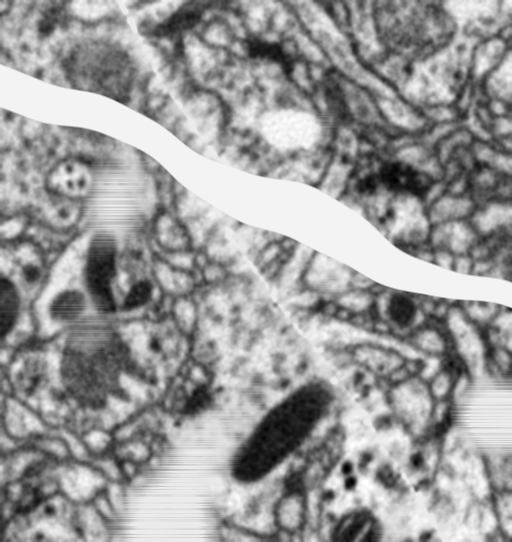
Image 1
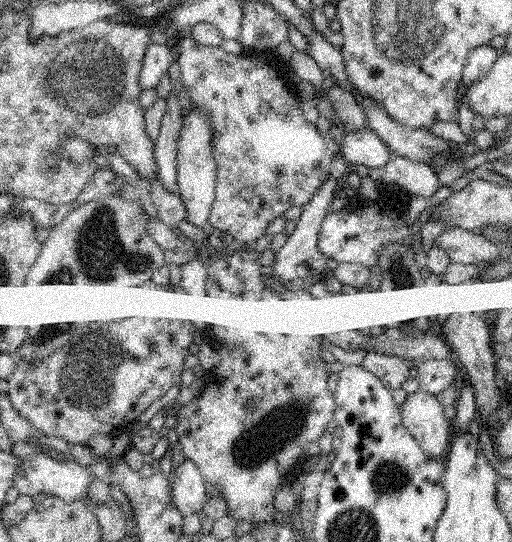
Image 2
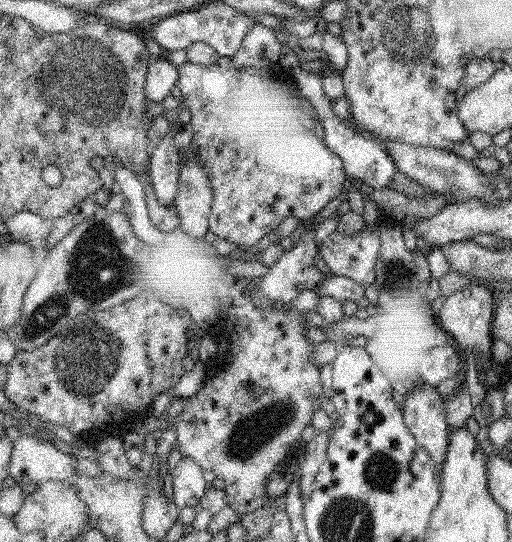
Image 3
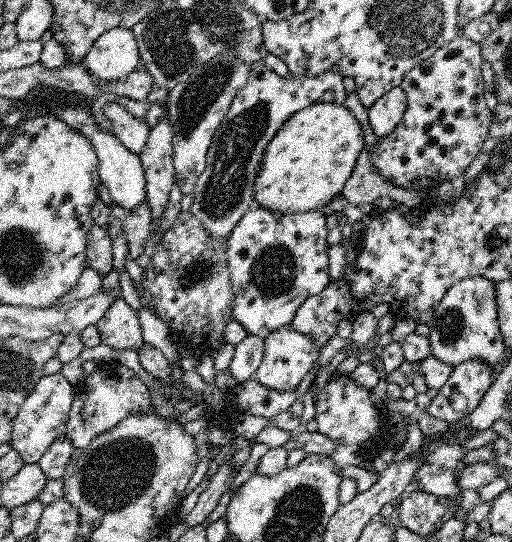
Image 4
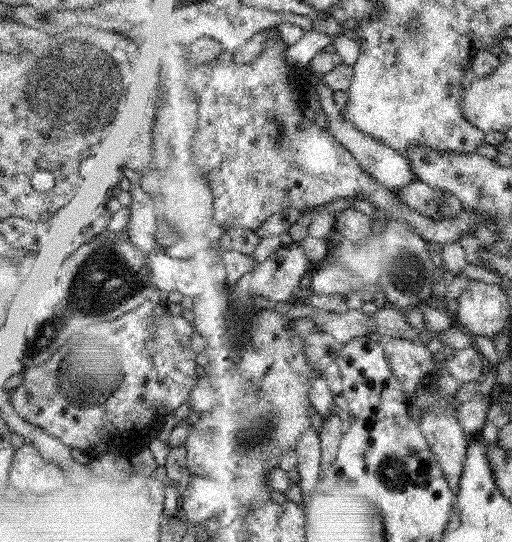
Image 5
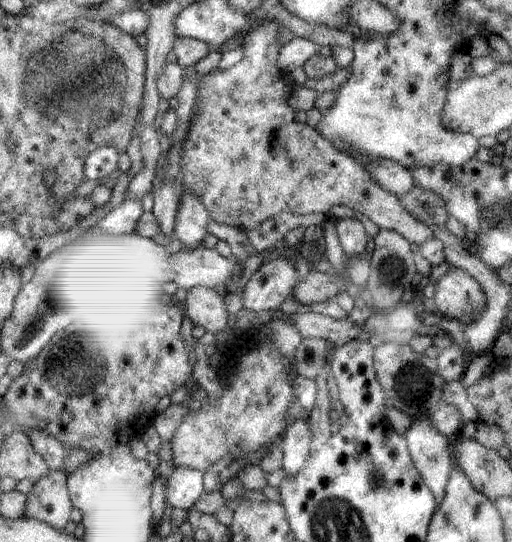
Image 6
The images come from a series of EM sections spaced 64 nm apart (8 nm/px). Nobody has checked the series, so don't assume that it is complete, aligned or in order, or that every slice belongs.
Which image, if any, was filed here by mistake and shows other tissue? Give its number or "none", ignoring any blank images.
4

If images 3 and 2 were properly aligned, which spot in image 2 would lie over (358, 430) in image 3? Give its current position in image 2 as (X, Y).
(359, 442)

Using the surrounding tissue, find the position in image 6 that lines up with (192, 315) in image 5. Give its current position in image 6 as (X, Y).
(184, 305)

